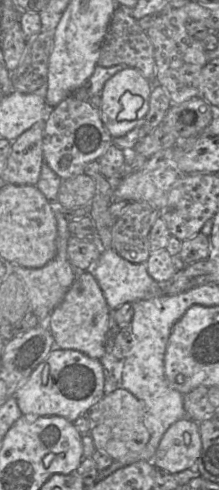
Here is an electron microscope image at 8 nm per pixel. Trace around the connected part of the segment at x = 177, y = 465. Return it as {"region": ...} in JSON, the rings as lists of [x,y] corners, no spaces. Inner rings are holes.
{"region":[[[184,417],[165,432],[152,463],[157,469],[171,474],[193,469],[196,467],[201,447],[199,424]]]}

